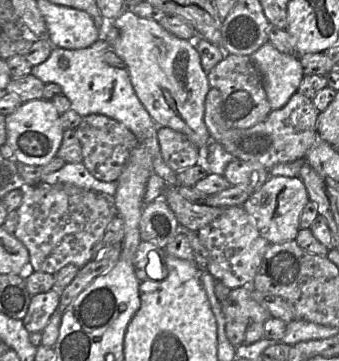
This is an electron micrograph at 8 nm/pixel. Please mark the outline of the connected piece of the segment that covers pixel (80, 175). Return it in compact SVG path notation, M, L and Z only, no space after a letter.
M66 163L60 170L42 176L42 184L70 184L86 190L92 190L114 197L117 189L116 182L104 182L96 179L81 163Z

